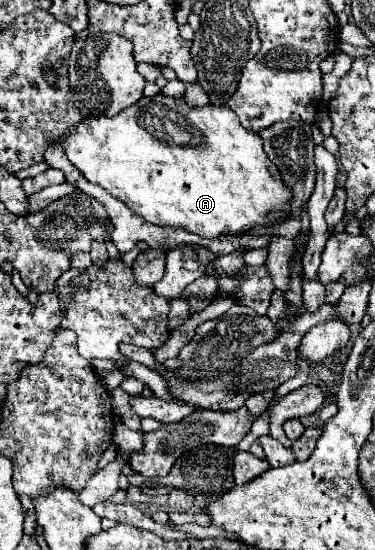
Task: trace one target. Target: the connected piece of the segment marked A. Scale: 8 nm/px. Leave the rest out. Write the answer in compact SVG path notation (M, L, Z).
M157 95L153 99L143 97L139 103L135 103L135 107L129 107L127 111L121 111L115 117L87 119L87 123L81 121L79 125L71 127L65 135L65 139L63 139L63 147L67 151L69 161L85 175L87 181L101 185L113 197L121 199L133 213L141 215L145 221L149 221L153 225L159 225L159 227L171 225L171 227L181 227L185 231L191 231L199 237L223 237L223 235L235 235L235 233L249 231L257 225L261 225L261 227L279 225L291 213L291 203L289 203L291 201L291 189L283 183L279 169L267 159L267 155L263 151L263 139L257 133L247 131L239 123L239 119L235 119L235 113L229 107L211 107L211 105L207 105L207 107L201 107L201 109L191 109L191 107L187 107L187 103L183 103L183 99L175 101L173 97L163 97L163 95Z

